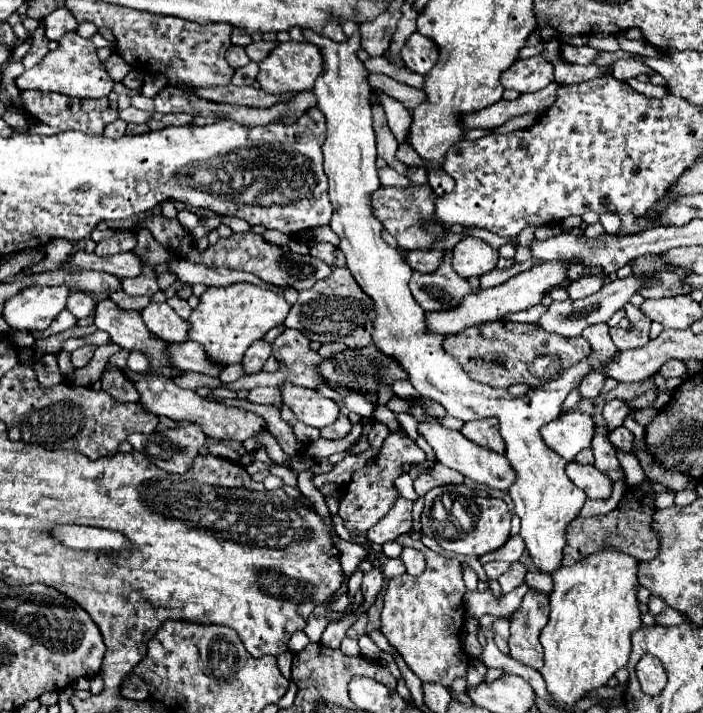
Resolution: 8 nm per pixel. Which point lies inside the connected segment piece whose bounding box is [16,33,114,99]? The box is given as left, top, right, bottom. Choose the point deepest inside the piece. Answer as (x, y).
(74, 69)

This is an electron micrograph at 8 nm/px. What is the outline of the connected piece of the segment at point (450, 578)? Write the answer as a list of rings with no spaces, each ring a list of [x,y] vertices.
[[[408,533],[398,537],[398,543],[422,551],[426,557],[426,571],[420,577],[402,575],[390,581],[384,595],[380,631],[388,631],[388,641],[424,683],[440,683],[450,687],[456,677],[466,677],[468,667],[468,655],[460,645],[466,615],[462,565],[456,559],[446,559],[430,551],[422,541],[414,541]]]

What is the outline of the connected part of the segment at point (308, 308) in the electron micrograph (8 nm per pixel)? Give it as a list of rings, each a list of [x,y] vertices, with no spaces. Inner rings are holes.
[[[336,269],[332,271],[332,277],[328,281],[318,281],[312,289],[300,291],[298,301],[292,305],[284,327],[296,329],[304,333],[310,341],[320,343],[344,343],[350,349],[362,349],[370,345],[370,333],[372,333],[372,303],[368,297],[364,297],[364,291],[356,285],[354,277],[348,273],[348,269]]]

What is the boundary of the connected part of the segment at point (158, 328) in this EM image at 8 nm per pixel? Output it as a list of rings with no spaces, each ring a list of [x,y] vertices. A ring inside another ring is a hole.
[[[150,303],[142,311],[142,319],[146,327],[166,343],[184,343],[188,341],[190,325],[182,317],[174,313],[168,303]]]

